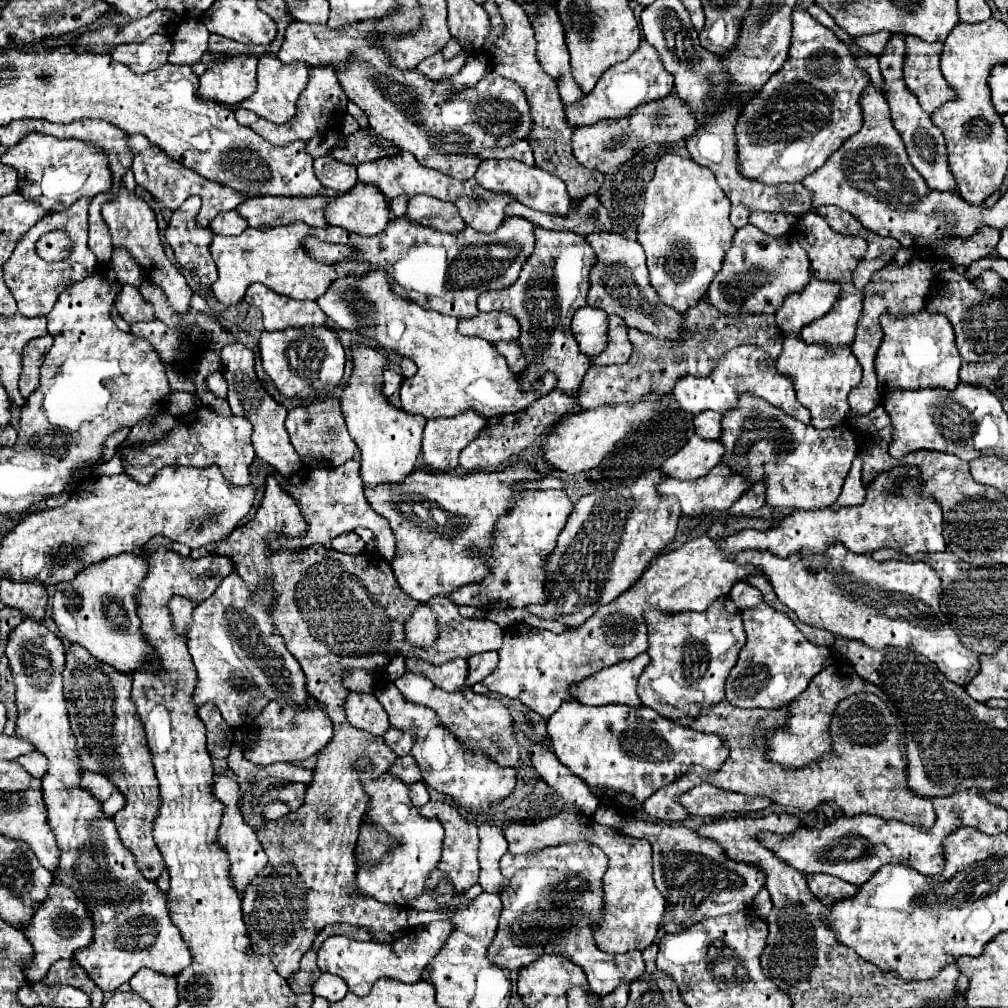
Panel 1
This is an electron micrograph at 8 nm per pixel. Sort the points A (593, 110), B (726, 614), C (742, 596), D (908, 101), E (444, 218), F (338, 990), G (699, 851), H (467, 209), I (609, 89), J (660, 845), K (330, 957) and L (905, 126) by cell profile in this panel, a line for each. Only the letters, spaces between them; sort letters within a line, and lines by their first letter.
A I
B
C
D L
E
F
G J
H
K

